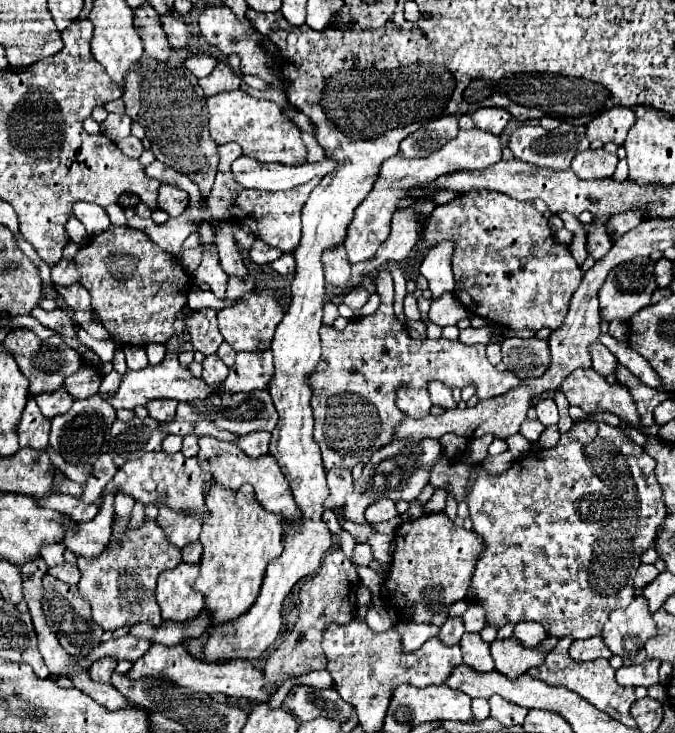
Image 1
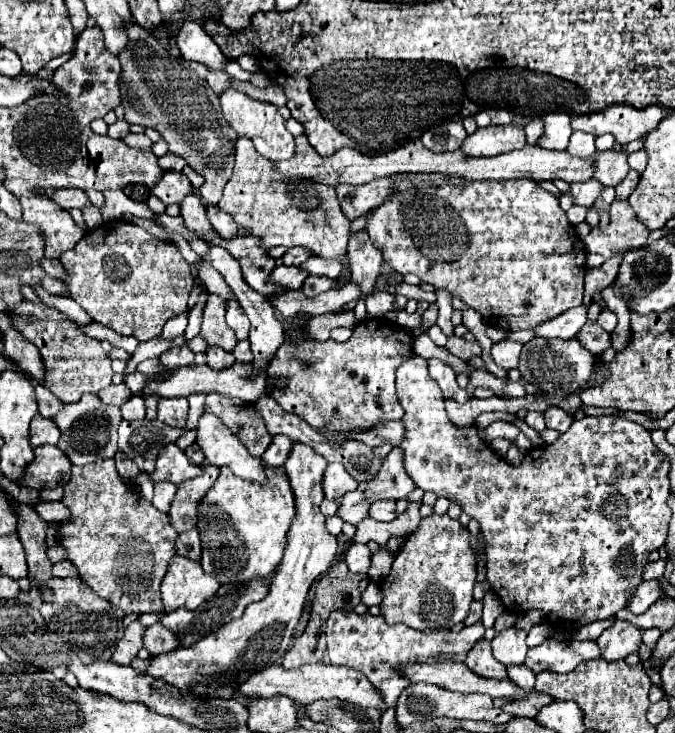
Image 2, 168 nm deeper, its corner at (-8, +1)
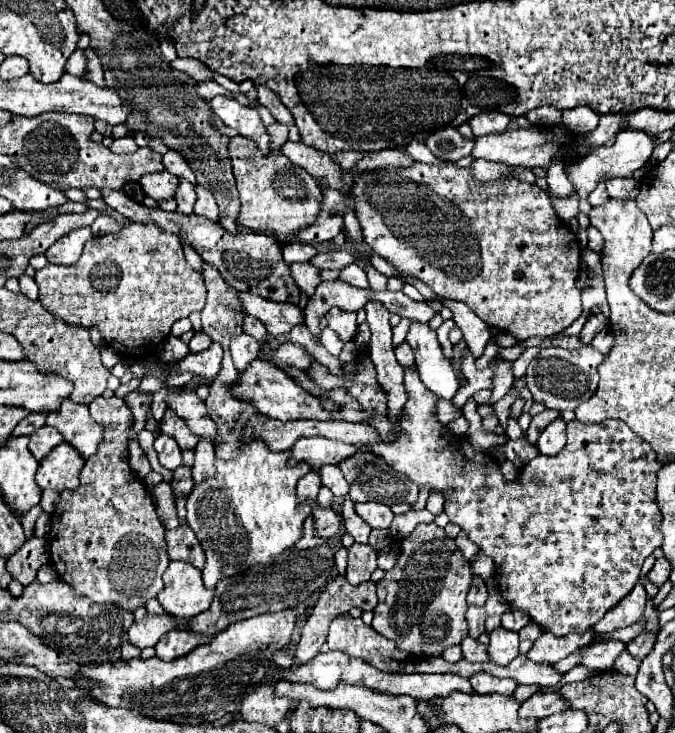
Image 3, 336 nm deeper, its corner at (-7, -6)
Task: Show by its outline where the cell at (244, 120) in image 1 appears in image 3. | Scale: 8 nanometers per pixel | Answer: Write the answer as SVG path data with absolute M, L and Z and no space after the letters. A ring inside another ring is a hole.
M224 95L214 97L210 101L210 107L228 127L236 129L242 137L252 139L264 155L270 153L270 137L266 133L264 123L260 121L256 109L240 105L236 99L224 97Z

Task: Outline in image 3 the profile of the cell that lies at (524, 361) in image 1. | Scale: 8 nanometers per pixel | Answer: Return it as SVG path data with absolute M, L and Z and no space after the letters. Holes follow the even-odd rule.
M586 345L586 349L576 349L576 351L560 349L560 347L542 349L526 371L528 389L532 391L534 401L544 403L548 409L556 409L556 411L576 409L580 403L588 401L596 391L598 387L596 367L602 363L602 359L604 355L592 345Z

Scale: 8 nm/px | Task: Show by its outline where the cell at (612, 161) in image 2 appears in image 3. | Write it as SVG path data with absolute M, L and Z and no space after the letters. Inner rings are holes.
M616 177L606 181L606 189L612 199L636 199L638 185L640 183L632 177Z

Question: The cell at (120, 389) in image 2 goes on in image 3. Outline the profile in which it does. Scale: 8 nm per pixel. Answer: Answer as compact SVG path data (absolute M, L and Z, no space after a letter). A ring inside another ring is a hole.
M96 397L90 405L92 419L104 427L104 441L94 457L86 459L80 475L80 487L76 491L62 491L60 503L52 513L52 529L48 533L50 559L60 579L72 585L78 597L88 597L94 603L116 603L128 611L146 605L148 599L162 591L162 573L166 571L170 559L166 553L164 525L156 515L156 507L144 481L138 479L128 465L128 437L134 423L132 411L120 397Z

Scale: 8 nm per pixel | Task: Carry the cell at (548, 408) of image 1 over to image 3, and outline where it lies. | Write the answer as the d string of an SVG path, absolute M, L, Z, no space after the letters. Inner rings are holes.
M558 417L552 421L540 435L538 439L538 451L542 455L558 455L566 445L566 423Z

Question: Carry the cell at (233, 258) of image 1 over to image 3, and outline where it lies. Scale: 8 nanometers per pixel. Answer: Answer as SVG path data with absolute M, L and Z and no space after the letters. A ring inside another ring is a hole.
M198 183L194 185L194 189L196 189L196 195L198 195L196 205L194 205L194 213L202 215L202 217L208 217L212 221L218 221L218 205L216 205L212 193L204 187L200 187Z

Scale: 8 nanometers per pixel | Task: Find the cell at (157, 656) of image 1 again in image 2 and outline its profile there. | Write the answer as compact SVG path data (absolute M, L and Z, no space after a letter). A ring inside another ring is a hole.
M323 662L299 666L299 668L293 668L293 670L285 670L283 666L263 668L263 670L251 674L251 678L247 678L245 682L241 682L237 692L243 694L243 696L249 696L249 698L287 696L297 704L309 704L309 702L315 702L315 700L339 698L339 700L347 700L347 702L353 702L353 704L359 704L359 706L385 710L379 692L371 686L371 682L363 674L359 674L357 670L351 670L347 666L333 666L333 664L323 664Z

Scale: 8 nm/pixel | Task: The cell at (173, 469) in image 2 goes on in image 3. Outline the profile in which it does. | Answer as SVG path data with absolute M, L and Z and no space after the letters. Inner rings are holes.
M160 433L154 441L154 449L158 453L160 465L174 471L182 465L182 455L180 455L180 447L172 437L166 437L164 433Z

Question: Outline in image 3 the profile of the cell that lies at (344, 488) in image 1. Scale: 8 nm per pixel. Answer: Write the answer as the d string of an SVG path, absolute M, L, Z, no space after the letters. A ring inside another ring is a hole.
M322 465L320 477L322 477L322 485L326 485L336 497L344 497L350 491L350 485L344 479L338 465Z

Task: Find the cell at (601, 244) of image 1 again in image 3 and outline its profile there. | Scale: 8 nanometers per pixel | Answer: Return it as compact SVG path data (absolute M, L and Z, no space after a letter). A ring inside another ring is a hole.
M602 179L602 181L598 181L598 185L596 185L596 189L588 195L588 201L590 201L590 205L602 205L602 203L606 203L608 201L608 193L606 193L606 185L604 185L604 181L606 179Z

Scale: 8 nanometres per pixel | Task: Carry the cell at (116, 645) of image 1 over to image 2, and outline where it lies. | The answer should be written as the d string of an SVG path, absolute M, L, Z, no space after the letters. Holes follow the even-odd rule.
M159 622L145 628L145 634L143 634L143 648L149 650L149 654L163 654L163 652L171 652L179 646L179 640L177 636L163 628Z

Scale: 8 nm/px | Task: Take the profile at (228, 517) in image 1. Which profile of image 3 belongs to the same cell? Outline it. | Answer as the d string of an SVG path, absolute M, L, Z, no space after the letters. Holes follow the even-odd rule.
M262 439L246 441L242 445L242 453L236 459L230 461L216 461L216 475L210 477L206 483L196 485L192 493L186 499L186 509L188 509L188 525L200 539L204 551L206 551L206 561L216 563L216 579L228 577L232 571L230 561L242 561L240 569L244 569L244 561L248 565L252 563L268 563L276 555L280 555L284 549L292 547L304 531L304 521L312 513L312 501L298 503L296 499L296 483L300 477L304 477L310 469L306 461L300 461L298 465L288 465L290 461L290 449L282 453L274 453L262 445Z

